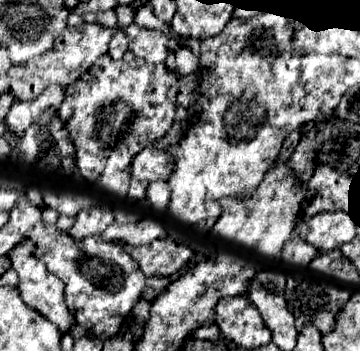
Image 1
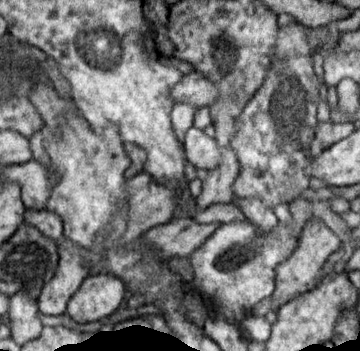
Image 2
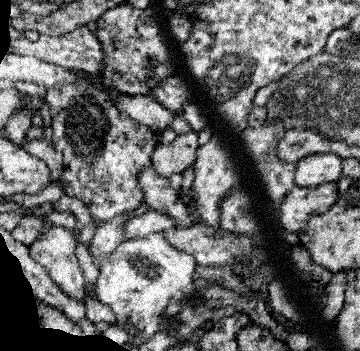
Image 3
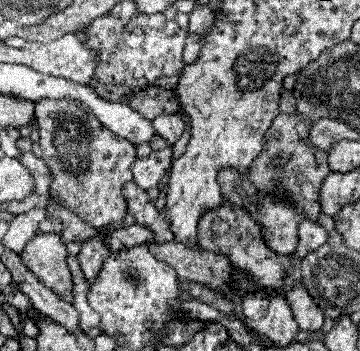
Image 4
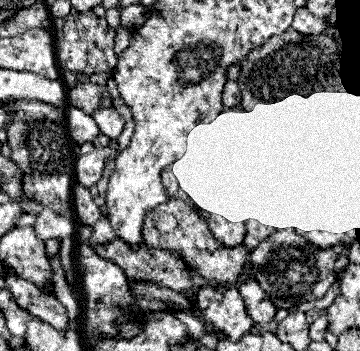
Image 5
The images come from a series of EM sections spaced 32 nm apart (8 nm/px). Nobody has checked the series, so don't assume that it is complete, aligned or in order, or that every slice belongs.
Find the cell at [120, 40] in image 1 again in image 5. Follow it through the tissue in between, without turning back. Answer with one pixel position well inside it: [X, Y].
[62, 9]

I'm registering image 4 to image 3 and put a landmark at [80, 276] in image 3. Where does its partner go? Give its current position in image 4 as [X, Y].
[71, 283]

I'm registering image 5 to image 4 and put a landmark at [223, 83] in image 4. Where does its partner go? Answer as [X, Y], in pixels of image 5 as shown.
[161, 78]

